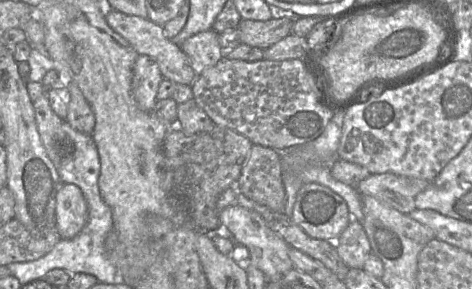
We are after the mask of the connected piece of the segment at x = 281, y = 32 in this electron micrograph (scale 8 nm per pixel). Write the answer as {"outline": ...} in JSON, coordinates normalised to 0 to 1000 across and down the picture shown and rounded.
{"outline":[[[606,59],[564,73],[511,66],[502,93],[511,152],[561,173],[617,114],[621,73]]]}

